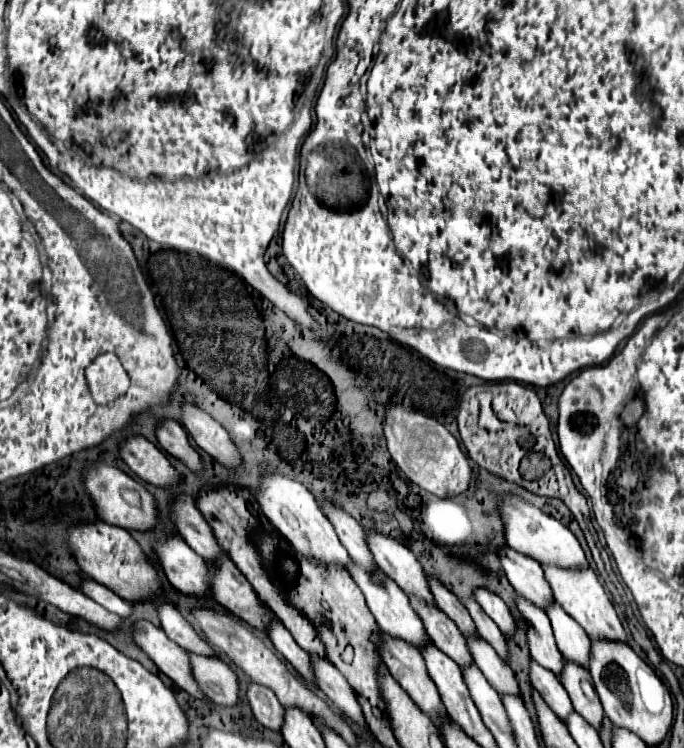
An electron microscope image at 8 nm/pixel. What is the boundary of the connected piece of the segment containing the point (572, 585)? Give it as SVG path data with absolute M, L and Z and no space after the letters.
M557 566L553 568L543 568L545 570L545 578L553 588L555 600L561 604L561 608L577 622L581 624L581 628L587 632L589 638L593 640L607 640L607 642L623 642L627 644L627 636L623 630L623 624L611 604L611 600L607 598L603 586L599 584L595 572L591 568L587 570L561 570Z

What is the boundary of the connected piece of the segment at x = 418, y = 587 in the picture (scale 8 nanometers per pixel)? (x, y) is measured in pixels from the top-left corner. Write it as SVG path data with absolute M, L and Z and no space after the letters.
M369 530L367 534L369 534L369 546L373 550L373 556L377 558L377 564L383 568L383 572L389 574L389 578L397 582L397 586L401 586L401 590L409 598L413 596L425 602L429 608L435 608L437 604L429 590L427 576L423 574L423 568L413 556L413 552L403 544L399 544L397 540L385 538L383 534L373 534Z

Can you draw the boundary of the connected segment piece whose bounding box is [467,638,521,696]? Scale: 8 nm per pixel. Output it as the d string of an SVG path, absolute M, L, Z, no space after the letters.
M467 638L473 660L477 668L485 674L489 684L499 692L499 694L511 694L511 696L521 696L519 682L509 668L509 664L497 656L497 652L483 642L483 638Z

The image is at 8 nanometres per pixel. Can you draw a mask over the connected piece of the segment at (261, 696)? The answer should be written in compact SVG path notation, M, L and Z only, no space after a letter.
M253 682L247 690L247 700L249 700L249 706L253 710L255 720L261 726L265 726L273 732L281 732L281 726L285 720L285 708L279 704L273 690Z

